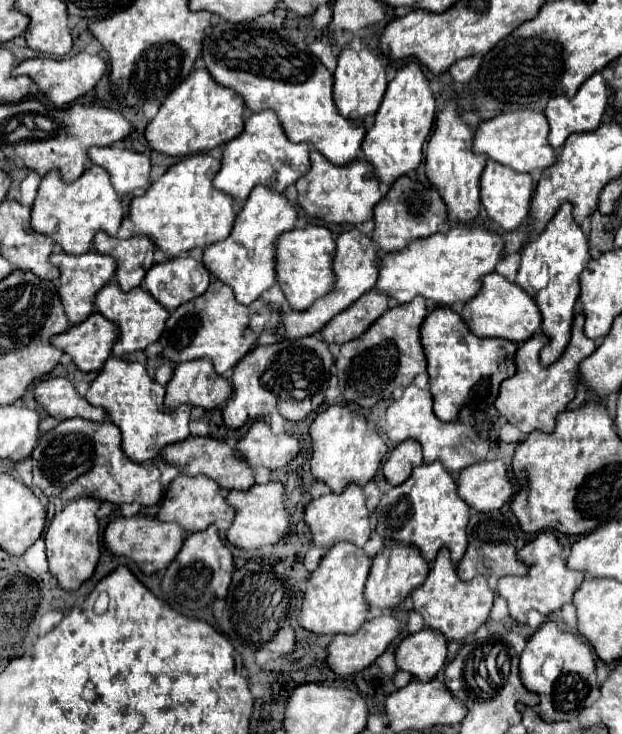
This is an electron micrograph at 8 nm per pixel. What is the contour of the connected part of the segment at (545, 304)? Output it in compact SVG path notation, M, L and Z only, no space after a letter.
M564 203L556 215L546 223L544 231L528 241L522 251L522 263L516 283L530 293L542 313L542 331L550 337L550 345L542 349L540 361L550 365L566 349L570 341L570 325L574 319L574 305L580 297L580 275L592 259L588 253L588 237L572 217L572 203Z

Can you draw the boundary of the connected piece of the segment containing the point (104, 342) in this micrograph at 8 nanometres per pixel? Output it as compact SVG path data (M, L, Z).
M92 313L86 321L72 325L66 333L52 337L52 345L72 357L82 371L100 371L112 355L120 331L116 323L100 313Z

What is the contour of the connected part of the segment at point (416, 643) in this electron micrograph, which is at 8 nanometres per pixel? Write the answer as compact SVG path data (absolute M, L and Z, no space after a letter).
M422 629L408 635L396 647L396 665L400 671L412 673L420 681L432 681L446 665L448 641L436 629Z

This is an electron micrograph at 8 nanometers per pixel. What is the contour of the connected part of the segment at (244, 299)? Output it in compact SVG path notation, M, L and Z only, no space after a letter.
M260 185L246 199L242 211L236 217L232 233L224 241L212 243L204 251L202 261L222 283L234 289L234 295L240 303L248 305L276 283L276 241L280 233L292 231L296 221L296 205L290 203L284 193L276 193L274 187Z

